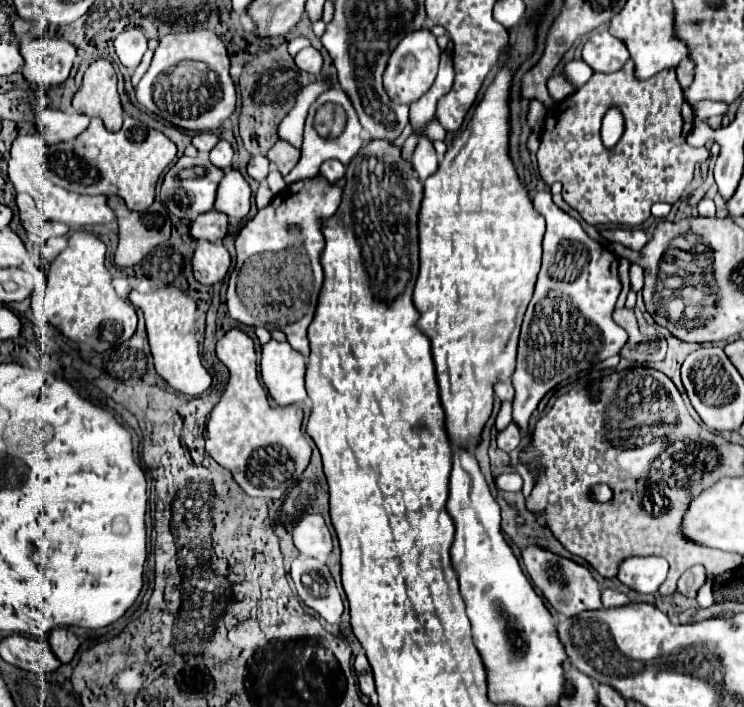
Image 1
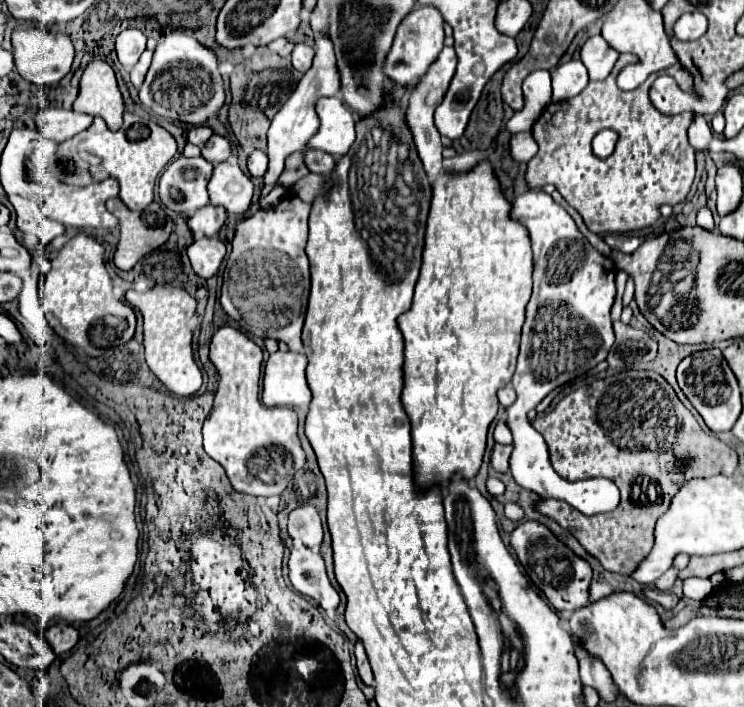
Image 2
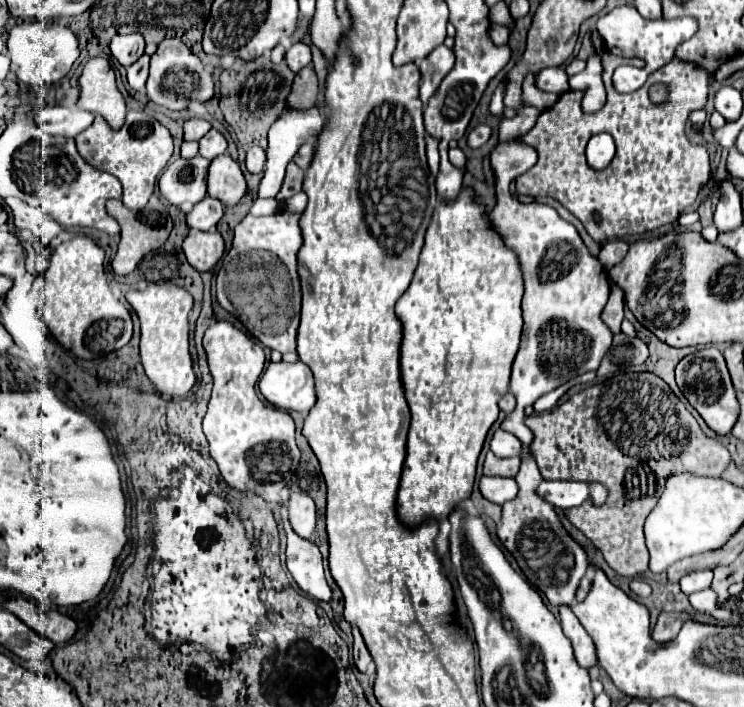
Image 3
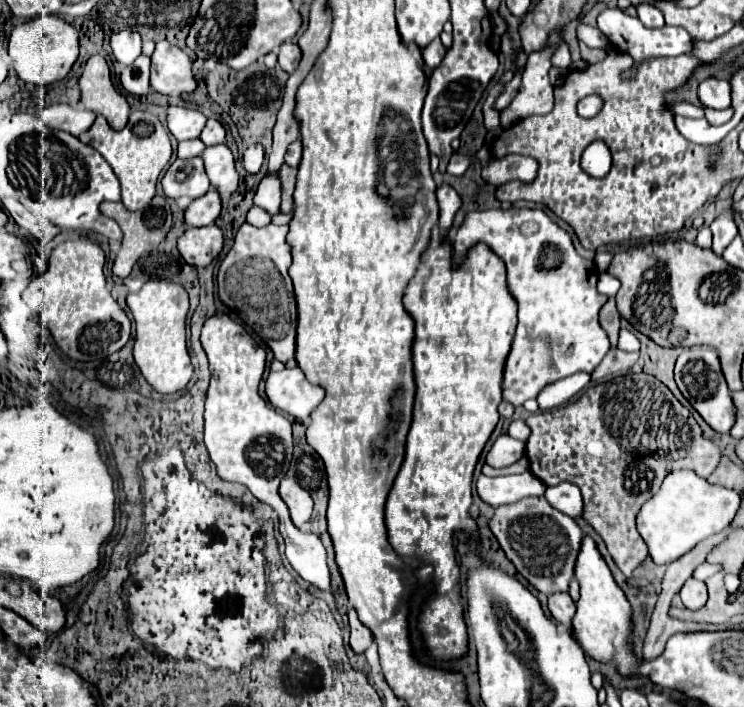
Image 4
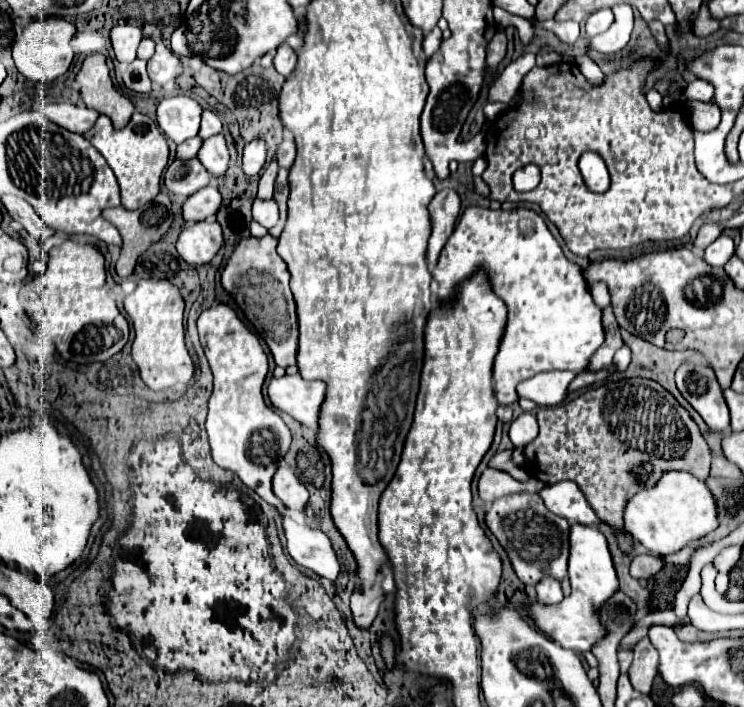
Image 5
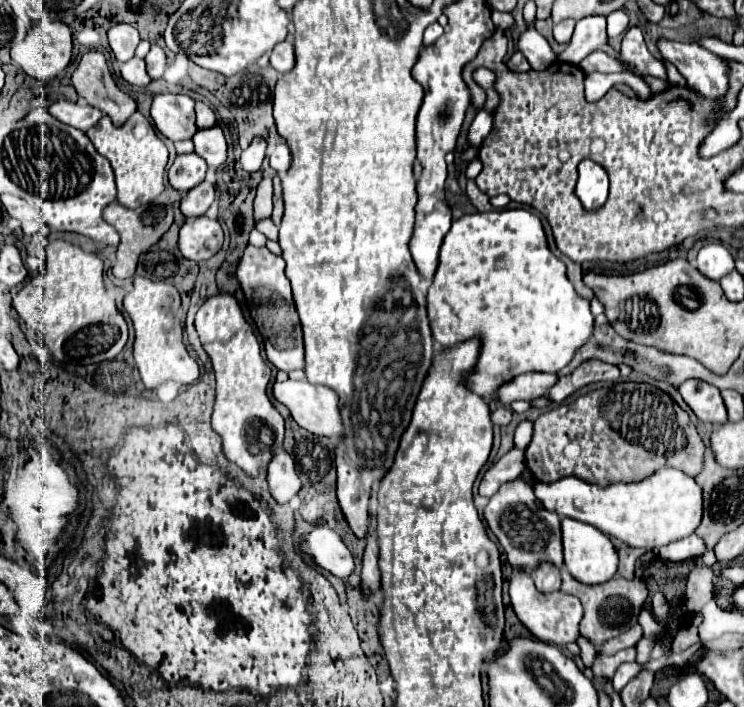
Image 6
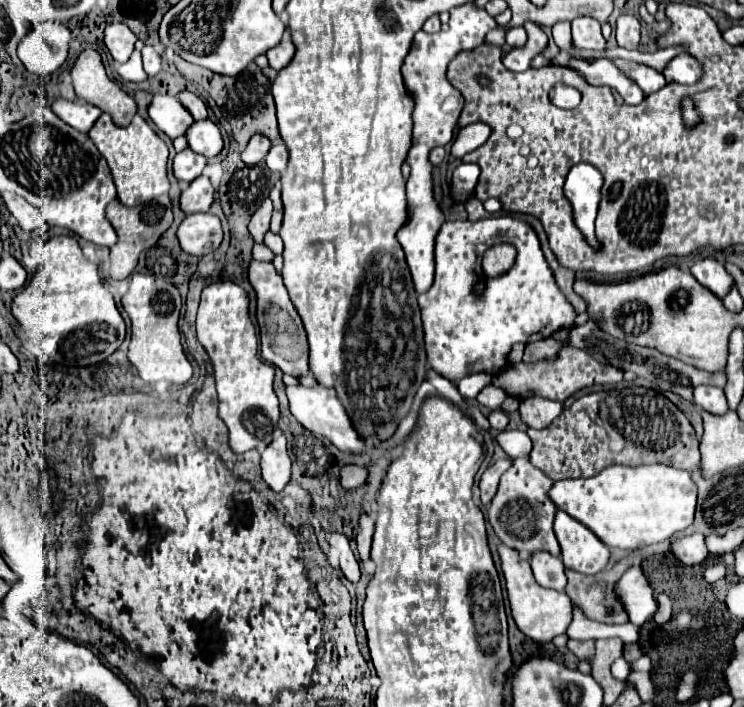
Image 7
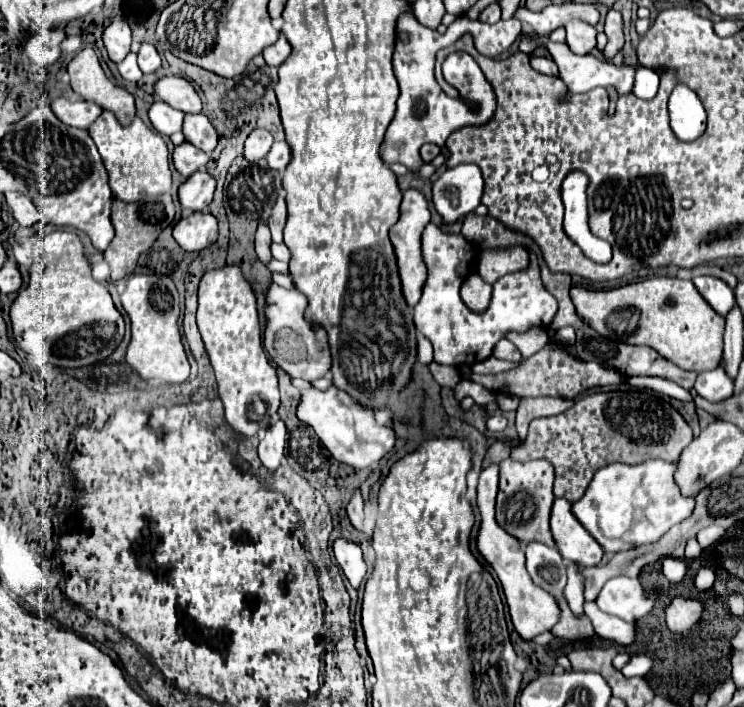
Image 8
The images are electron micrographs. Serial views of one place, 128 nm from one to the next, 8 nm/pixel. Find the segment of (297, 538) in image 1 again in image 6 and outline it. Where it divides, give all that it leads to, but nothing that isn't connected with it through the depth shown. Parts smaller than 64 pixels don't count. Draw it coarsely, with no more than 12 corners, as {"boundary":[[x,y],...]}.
{"boundary":[[284,450],[268,464],[268,486],[278,504],[302,488],[292,456]]}

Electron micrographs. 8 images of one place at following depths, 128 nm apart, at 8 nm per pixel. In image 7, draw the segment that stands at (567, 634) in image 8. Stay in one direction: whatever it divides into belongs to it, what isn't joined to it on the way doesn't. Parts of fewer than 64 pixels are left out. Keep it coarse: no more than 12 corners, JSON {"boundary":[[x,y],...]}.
{"boundary":[[568,640],[568,648],[582,660],[594,656],[594,640]]}

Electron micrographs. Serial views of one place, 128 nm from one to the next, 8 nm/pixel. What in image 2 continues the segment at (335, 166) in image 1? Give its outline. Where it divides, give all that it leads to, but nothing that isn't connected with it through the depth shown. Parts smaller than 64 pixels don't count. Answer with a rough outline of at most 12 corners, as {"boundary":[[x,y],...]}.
{"boundary":[[320,150],[304,154],[304,162],[314,174],[330,174],[336,160]]}

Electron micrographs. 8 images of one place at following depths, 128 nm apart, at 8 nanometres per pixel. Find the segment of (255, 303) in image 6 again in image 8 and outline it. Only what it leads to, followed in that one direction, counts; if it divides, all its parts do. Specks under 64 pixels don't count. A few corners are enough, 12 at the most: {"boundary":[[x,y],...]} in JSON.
{"boundary":[[270,284],[264,348],[292,378],[330,372],[298,290]]}

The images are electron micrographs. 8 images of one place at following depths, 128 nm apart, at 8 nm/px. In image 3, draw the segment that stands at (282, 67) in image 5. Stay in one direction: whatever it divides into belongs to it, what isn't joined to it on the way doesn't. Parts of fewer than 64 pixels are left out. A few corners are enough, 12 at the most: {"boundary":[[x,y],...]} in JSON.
{"boundary":[[304,42],[292,44],[286,52],[290,70],[312,62],[312,50]]}

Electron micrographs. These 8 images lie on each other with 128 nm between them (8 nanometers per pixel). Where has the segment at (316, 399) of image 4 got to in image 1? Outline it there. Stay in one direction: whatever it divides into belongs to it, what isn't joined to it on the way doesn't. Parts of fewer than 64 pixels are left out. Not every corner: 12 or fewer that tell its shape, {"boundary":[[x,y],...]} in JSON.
{"boundary":[[262,344],[260,374],[278,406],[302,404],[306,358]]}

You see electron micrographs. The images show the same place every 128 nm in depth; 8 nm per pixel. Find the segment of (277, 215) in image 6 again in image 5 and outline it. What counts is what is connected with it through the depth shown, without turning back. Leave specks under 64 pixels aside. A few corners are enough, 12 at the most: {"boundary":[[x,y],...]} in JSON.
{"boundary":[[280,168],[274,200],[280,206],[280,220],[286,220],[288,170]]}

